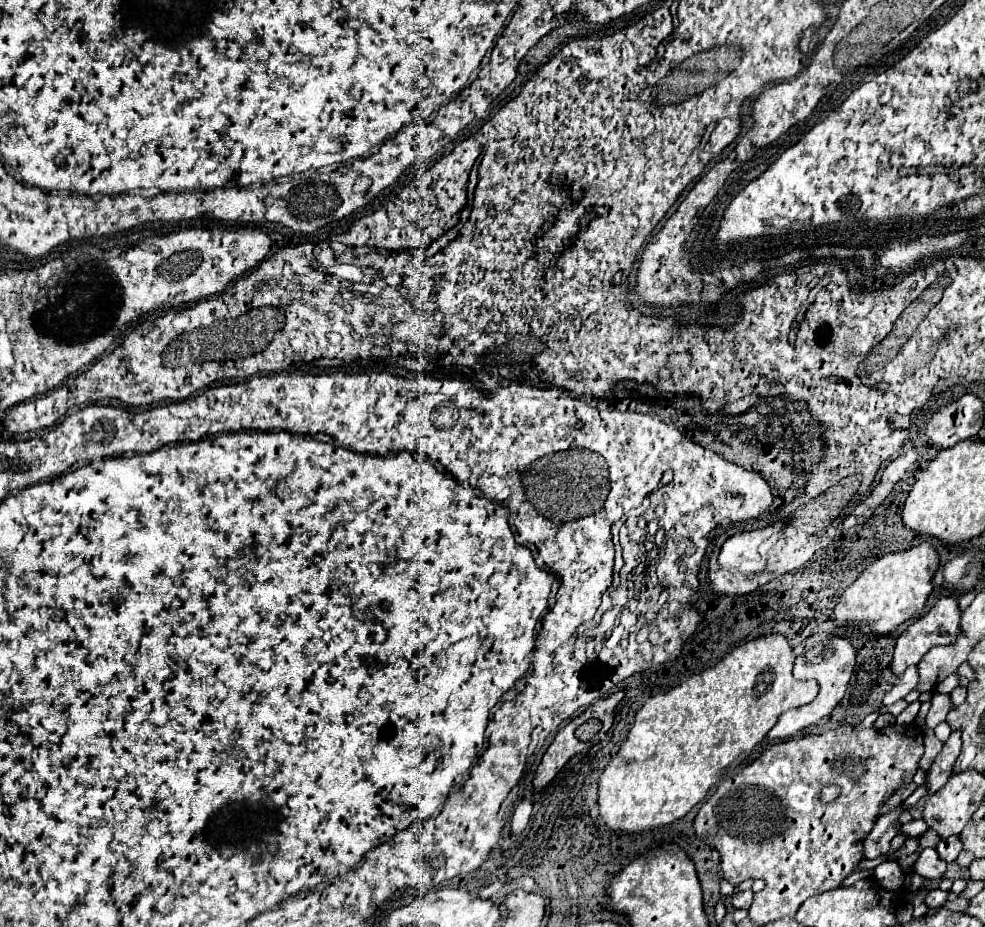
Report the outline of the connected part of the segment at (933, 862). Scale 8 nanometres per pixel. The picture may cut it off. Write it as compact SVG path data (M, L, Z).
M922 849L918 861L914 863L914 869L918 875L926 877L926 879L942 879L946 873L946 863L942 859L938 859L936 849Z

